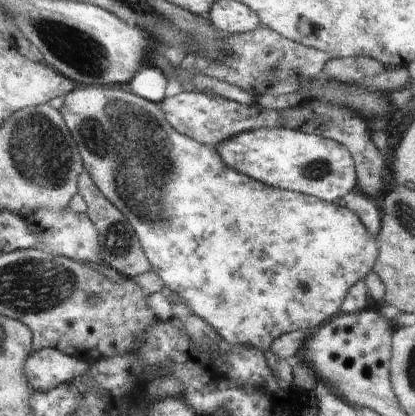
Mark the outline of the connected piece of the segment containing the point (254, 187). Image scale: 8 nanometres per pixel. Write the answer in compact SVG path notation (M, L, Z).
M86 85L76 87L64 97L64 104L60 111L66 126L69 128L72 138L76 141L83 170L92 177L99 191L114 205L116 210L124 214L128 224L132 226L139 244L150 264L150 271L156 274L163 283L164 290L169 294L177 293L182 302L204 322L208 322L218 335L230 344L236 346L254 346L262 352L270 348L270 344L283 334L298 331L314 331L322 324L334 319L340 312L340 306L348 294L348 290L364 279L373 271L376 258L378 258L377 236L372 236L364 224L347 207L339 206L337 202L324 202L316 200L297 192L286 192L270 188L262 182L256 182L248 176L244 176L236 169L230 168L219 155L216 148L202 144L193 138L180 134L165 119L161 103L153 103L144 100L133 92L121 90L120 86Z

